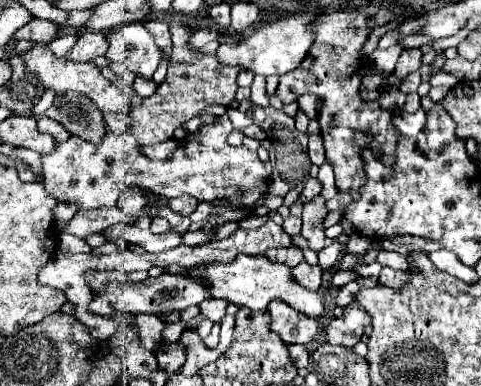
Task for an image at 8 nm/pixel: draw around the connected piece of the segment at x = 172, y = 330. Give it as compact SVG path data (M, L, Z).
M199 313L197 317L189 319L189 321L179 319L179 321L173 321L173 323L165 323L165 329L163 329L163 343L177 343L183 331L197 331L197 327L199 327L199 323L201 323L203 319L205 319L203 313Z

